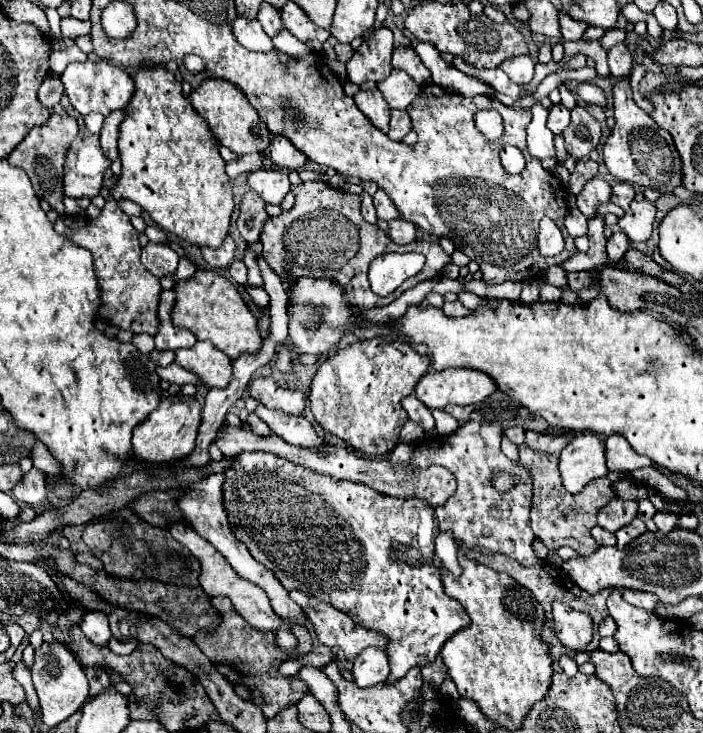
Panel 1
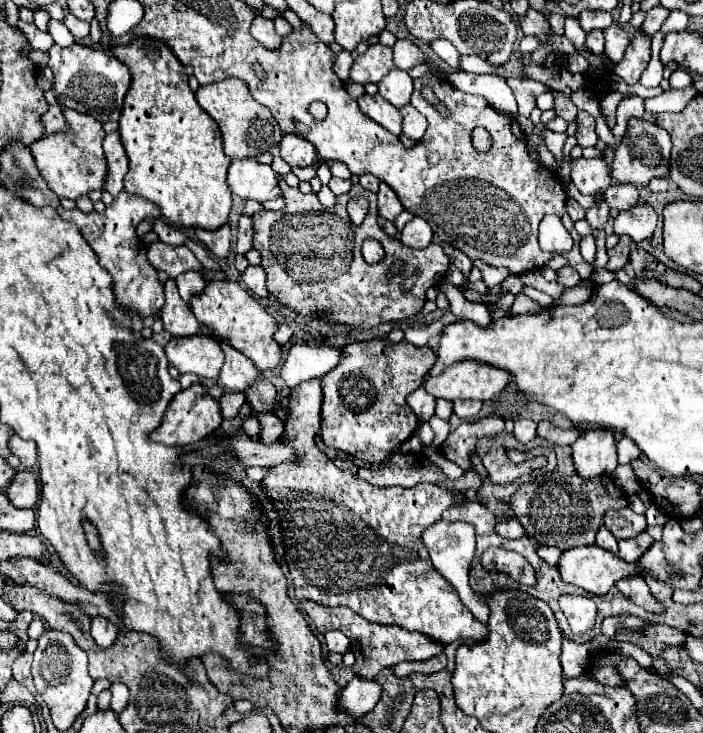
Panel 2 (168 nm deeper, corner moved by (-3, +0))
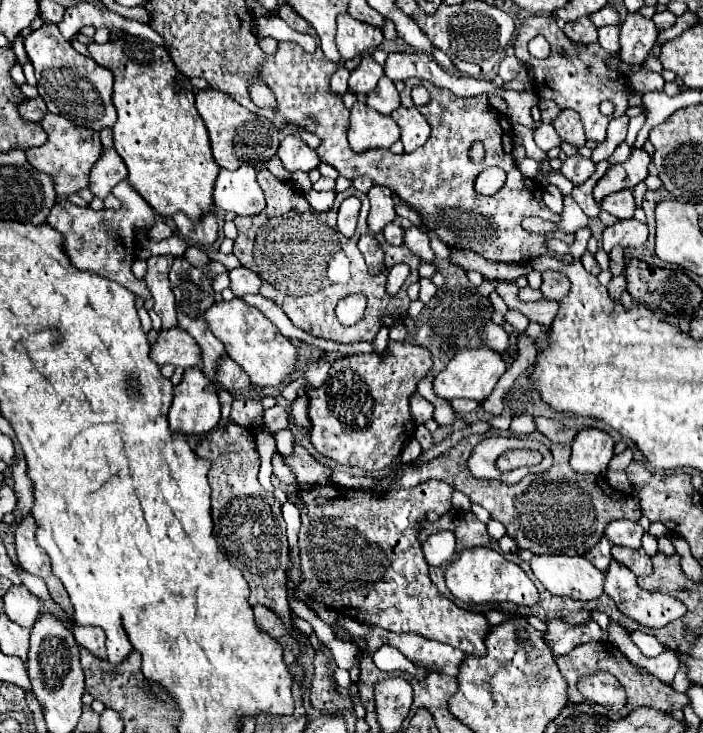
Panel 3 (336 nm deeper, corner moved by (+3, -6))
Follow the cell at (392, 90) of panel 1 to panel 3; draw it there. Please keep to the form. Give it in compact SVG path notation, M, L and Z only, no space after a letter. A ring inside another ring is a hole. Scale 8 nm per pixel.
M382 76L378 80L378 86L366 98L366 106L370 106L372 110L376 110L380 114L390 114L392 110L396 110L400 106L398 90L394 88L394 84L392 84L390 78Z

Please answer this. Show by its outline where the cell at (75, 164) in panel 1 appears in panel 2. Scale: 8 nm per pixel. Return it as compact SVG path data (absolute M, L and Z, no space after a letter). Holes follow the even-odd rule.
M64 108L64 116L72 128L72 132L60 132L52 136L40 138L36 144L30 146L32 156L38 164L40 174L48 182L54 194L76 200L90 190L104 190L108 164L106 156L102 152L102 138L106 136L102 124L94 118L88 118L86 114L80 114L72 108Z

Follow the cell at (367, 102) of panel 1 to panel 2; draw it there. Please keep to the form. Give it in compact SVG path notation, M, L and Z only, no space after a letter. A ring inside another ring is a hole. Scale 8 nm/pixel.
M362 94L358 98L358 106L360 110L372 118L374 122L378 122L380 126L384 126L386 130L390 130L392 134L400 134L402 132L402 118L398 114L398 108L394 108L388 100L384 100L380 94Z

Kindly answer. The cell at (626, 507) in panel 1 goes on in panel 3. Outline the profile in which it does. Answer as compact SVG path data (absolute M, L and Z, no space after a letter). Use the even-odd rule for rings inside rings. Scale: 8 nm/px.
M614 520L606 526L606 538L618 546L640 548L642 534L644 534L644 528L638 522L630 522L630 520L618 520L618 522Z

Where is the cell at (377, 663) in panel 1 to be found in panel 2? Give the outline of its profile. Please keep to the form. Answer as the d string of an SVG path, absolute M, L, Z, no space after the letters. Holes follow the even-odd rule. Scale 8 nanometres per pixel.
M354 676L340 694L340 708L348 714L362 716L376 706L380 694L382 694L382 686L376 680Z

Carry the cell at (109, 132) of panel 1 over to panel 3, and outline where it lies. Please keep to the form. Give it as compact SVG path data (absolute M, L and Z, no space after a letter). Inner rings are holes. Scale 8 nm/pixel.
M104 148L100 160L94 164L92 172L90 172L90 190L96 198L106 198L112 188L122 182L128 176L128 170L124 166L124 162L120 160L118 152L114 148Z

